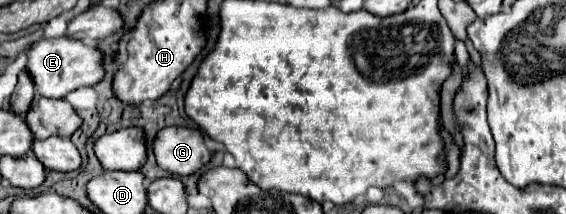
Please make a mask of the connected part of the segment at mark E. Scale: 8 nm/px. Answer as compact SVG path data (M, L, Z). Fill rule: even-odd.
M54 38L54 40L40 40L28 50L28 64L26 70L34 78L36 92L46 98L64 98L76 88L94 86L104 78L104 64L102 64L102 50L98 46L88 46L74 38Z

